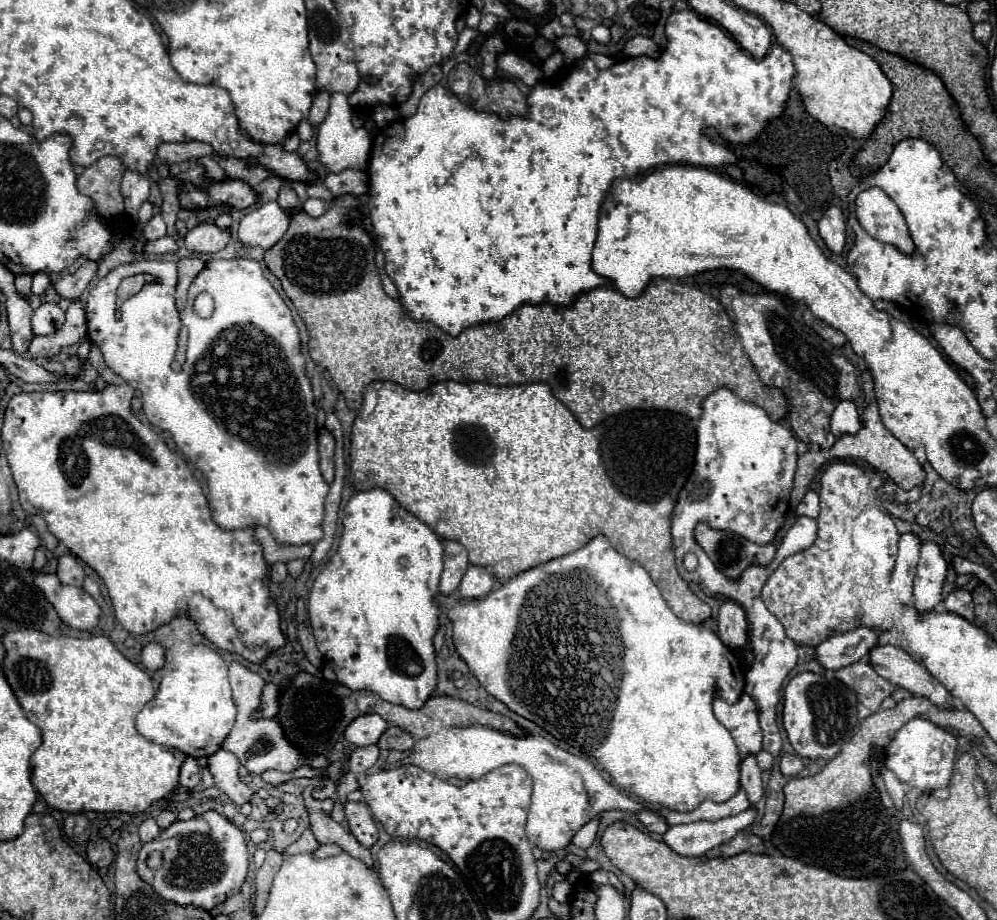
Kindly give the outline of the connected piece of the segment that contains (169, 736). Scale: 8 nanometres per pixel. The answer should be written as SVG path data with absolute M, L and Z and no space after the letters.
M175 618L169 626L155 630L155 642L167 650L167 664L171 666L151 702L137 716L137 732L149 742L177 748L187 756L201 758L215 754L227 734L231 732L237 708L231 698L227 680L227 664L223 658L205 644L187 644L173 634L173 628L183 628L183 618Z

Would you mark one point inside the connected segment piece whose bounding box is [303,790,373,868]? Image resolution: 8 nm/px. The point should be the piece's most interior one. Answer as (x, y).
(327, 831)

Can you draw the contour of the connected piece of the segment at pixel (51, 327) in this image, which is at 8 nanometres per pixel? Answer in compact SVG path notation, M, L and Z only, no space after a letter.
M41 304L31 318L33 332L37 336L51 336L55 334L65 322L65 312L57 304Z

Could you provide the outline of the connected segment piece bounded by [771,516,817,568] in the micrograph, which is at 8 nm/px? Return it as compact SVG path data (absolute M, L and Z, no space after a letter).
M799 516L795 520L795 524L787 530L785 538L781 540L781 544L777 548L777 556L773 558L771 564L775 564L775 568L777 568L787 556L809 548L815 542L815 538L817 538L817 522L813 518Z

